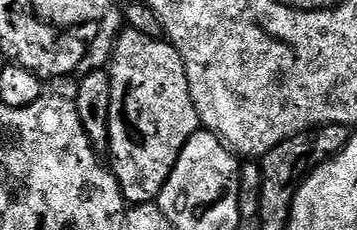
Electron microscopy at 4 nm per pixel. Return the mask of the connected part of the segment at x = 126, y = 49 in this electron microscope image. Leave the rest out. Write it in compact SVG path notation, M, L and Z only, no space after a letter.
M124 29L111 53L109 73L112 84L112 103L109 107L108 144L109 166L127 204L151 204L158 199L165 180L181 156L181 148L200 130L197 108L189 92L189 76L177 48L162 37L150 38L139 30Z

